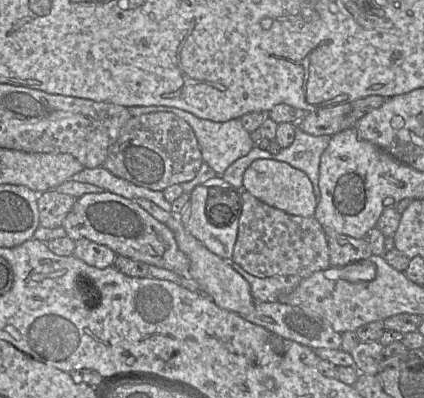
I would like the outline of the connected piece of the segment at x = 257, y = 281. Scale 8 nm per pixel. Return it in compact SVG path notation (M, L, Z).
M232 259L224 260L249 283L255 302L276 302L281 295L292 292L303 279L299 276L282 275L259 278L249 274Z

